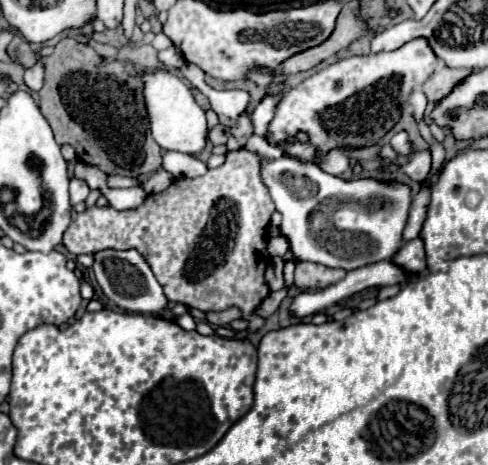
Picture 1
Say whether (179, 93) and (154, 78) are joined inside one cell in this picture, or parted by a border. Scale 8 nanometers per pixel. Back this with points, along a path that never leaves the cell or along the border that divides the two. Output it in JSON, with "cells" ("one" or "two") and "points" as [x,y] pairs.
{"cells":"one","points":[[167,85]]}

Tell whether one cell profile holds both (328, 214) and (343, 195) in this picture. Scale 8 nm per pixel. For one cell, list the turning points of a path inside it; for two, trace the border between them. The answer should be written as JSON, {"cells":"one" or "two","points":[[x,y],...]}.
{"cells":"one","points":[[333,205]]}

